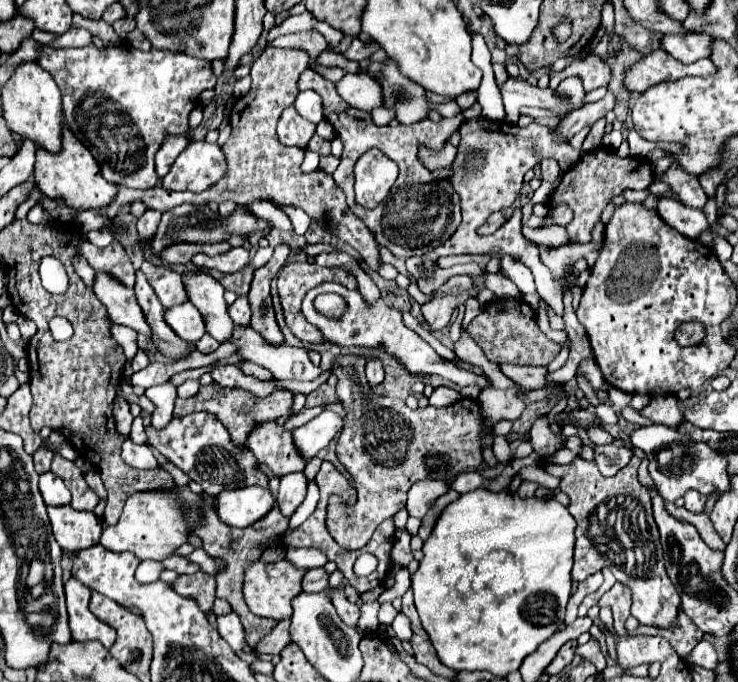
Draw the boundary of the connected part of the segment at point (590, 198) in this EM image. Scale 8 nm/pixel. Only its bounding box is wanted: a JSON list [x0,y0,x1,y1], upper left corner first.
[542,147,654,243]

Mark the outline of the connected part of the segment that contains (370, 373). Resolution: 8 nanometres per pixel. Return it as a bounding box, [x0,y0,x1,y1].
[366,359,384,385]

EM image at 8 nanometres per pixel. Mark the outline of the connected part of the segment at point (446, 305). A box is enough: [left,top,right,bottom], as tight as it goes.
[422,291,476,331]

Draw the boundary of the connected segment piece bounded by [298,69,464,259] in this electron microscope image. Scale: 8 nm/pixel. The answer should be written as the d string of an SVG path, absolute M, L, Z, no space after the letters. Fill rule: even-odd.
M306 69L300 75L298 87L300 87L300 91L312 89L322 97L324 117L326 117L326 121L330 121L336 135L344 143L344 153L340 157L342 163L338 165L338 169L334 171L332 177L334 177L336 185L342 189L342 193L346 195L346 201L348 201L348 207L352 209L352 213L366 223L366 227L376 235L380 245L390 249L394 257L408 259L408 257L424 255L424 253L432 251L436 245L444 243L456 231L456 227L460 225L460 219L462 219L458 195L452 189L438 189L434 185L436 179L430 175L428 169L424 169L424 165L418 161L416 153L418 153L418 145L430 145L434 149L440 149L442 143L454 131L458 131L458 127L464 123L462 113L458 113L450 119L442 117L438 123L430 121L430 119L422 119L418 123L402 125L402 127L392 127L392 125L378 127L368 113L354 111L348 103L344 103L336 91L336 83L324 79L316 71ZM372 147L378 147L380 151L384 151L400 167L400 175L392 187L388 209L366 209L354 201L354 189L352 189L354 187L354 165Z

